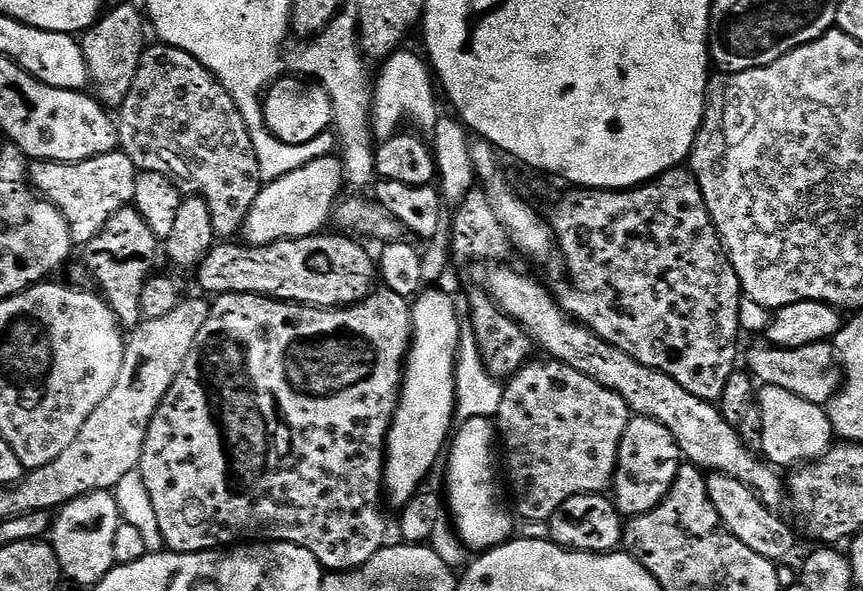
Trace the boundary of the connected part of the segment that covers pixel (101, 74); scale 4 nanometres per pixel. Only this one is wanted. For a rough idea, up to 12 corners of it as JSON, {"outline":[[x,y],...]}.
{"outline":[[120,4],[82,36],[94,95],[119,110],[146,47],[146,16]]}

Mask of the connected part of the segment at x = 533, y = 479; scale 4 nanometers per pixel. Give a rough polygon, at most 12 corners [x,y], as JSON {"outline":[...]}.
{"outline":[[551,358],[498,417],[514,508],[607,493],[634,415]]}

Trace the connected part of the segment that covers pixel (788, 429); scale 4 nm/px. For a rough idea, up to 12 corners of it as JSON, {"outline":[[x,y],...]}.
{"outline":[[761,387],[761,453],[791,469],[833,447],[821,405]]}

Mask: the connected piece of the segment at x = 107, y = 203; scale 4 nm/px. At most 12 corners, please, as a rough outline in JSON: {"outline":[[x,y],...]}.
{"outline":[[123,150],[73,164],[34,160],[33,189],[90,243],[133,203]]}

